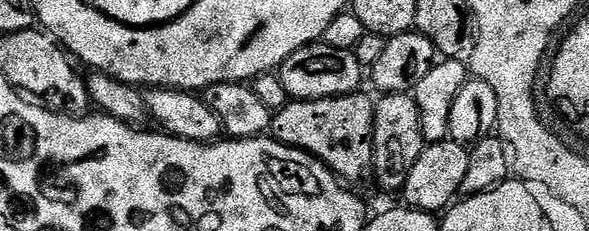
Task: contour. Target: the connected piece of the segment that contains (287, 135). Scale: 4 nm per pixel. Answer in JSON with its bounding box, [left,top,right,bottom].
[270,92,376,183]

